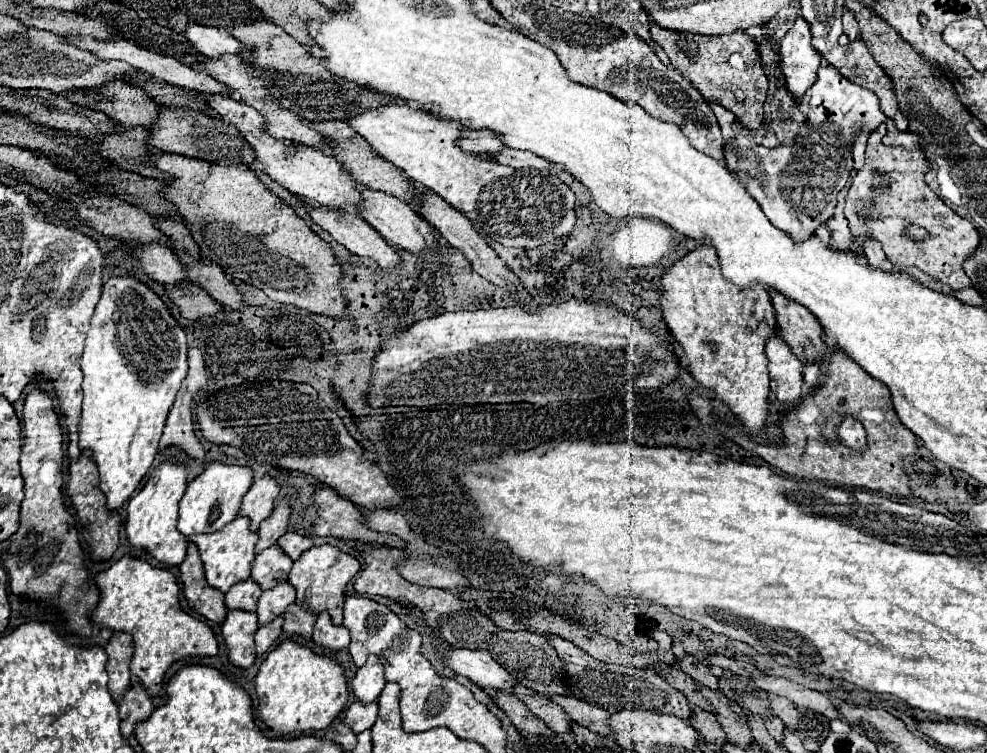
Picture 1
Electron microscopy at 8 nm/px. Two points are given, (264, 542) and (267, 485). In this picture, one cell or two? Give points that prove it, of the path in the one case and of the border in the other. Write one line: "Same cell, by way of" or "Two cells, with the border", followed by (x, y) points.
Two cells, with the border (258, 531), (260, 525), (263, 523), (263, 520), (266, 520), (271, 515), (274, 505), (276, 504), (276, 501), (278, 501), (278, 499), (281, 496)

